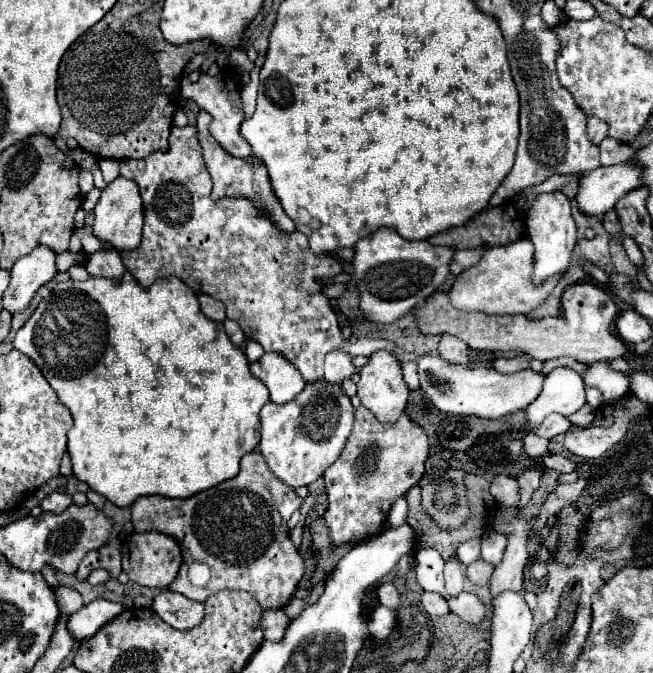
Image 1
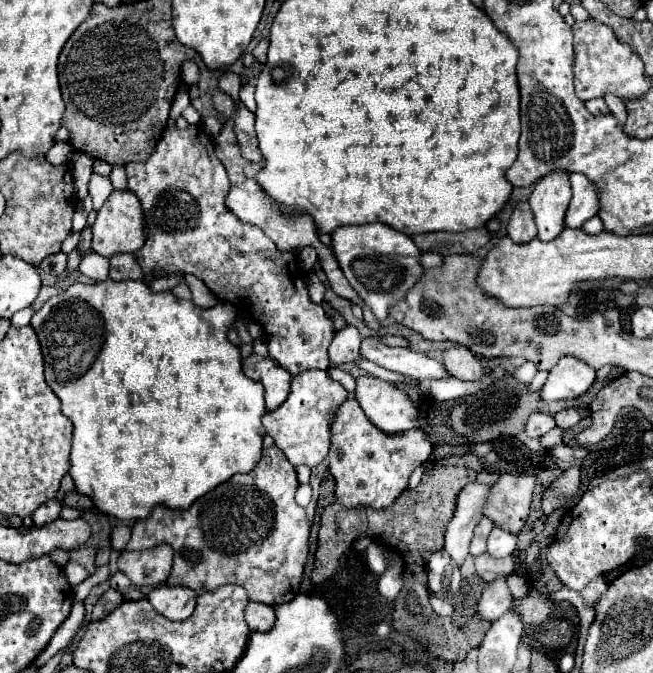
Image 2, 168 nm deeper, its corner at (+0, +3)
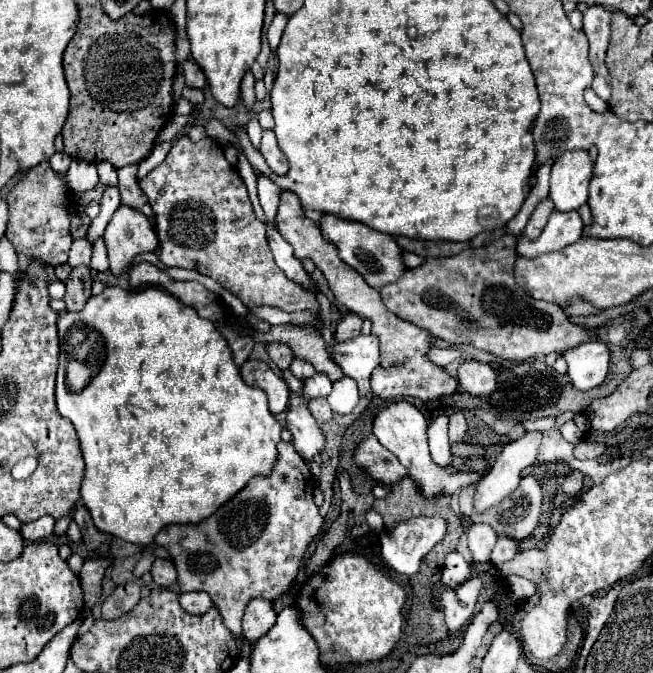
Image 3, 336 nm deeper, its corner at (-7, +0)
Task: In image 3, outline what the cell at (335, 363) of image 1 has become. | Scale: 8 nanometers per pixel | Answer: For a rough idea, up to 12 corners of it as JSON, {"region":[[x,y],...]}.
{"region":[[348,314],[340,320],[334,338],[346,342],[362,334],[362,318]]}

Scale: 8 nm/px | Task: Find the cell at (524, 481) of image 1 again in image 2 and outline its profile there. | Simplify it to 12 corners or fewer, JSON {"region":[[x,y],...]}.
{"region":[[501,475],[485,517],[509,533],[527,521],[535,477]]}

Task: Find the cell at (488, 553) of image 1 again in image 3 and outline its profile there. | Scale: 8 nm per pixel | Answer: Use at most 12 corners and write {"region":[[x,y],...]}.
{"region":[[500,536],[492,562],[512,560],[518,552],[518,542]]}

